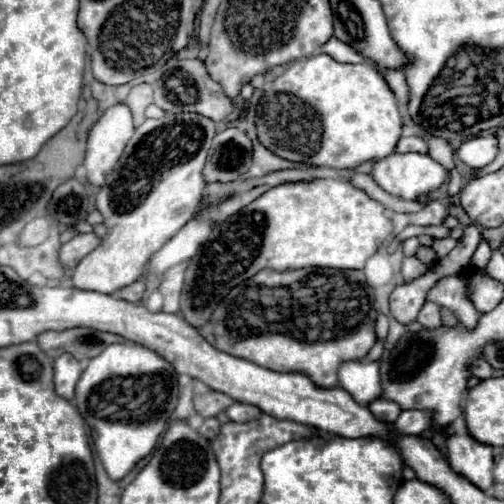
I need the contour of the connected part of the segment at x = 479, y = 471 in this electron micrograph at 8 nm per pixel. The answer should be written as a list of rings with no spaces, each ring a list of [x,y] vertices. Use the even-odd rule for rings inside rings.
[[[455,434],[447,440],[447,458],[451,468],[475,484],[479,490],[493,486],[493,450],[479,444],[469,434]]]

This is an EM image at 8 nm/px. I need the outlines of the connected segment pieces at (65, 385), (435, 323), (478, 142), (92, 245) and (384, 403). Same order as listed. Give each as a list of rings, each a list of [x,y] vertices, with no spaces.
[[[65,354],[65,356],[57,356],[53,360],[53,380],[55,380],[55,392],[69,400],[73,398],[73,392],[75,392],[75,384],[77,380],[81,378],[81,372],[83,372],[83,366],[79,364],[79,360],[75,360],[73,356]]]
[[[425,302],[419,316],[417,316],[417,322],[423,326],[423,328],[439,328],[441,326],[441,316],[439,316],[439,306],[433,304],[433,302]]]
[[[483,134],[475,136],[461,144],[461,148],[455,152],[461,162],[465,162],[471,168],[483,168],[491,164],[497,156],[497,138],[495,134]]]
[[[89,232],[89,234],[77,234],[73,240],[69,240],[67,244],[61,246],[59,258],[61,258],[61,262],[63,262],[65,266],[75,268],[81,258],[85,258],[91,250],[97,248],[99,242],[101,242],[101,240],[99,240],[93,232]]]
[[[381,398],[373,400],[367,408],[379,422],[385,422],[385,424],[391,424],[401,414],[401,408],[397,408],[397,404],[393,404],[391,400],[381,400]]]

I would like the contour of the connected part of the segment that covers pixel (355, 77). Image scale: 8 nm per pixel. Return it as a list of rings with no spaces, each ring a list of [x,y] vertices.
[[[329,54],[301,58],[271,84],[257,106],[257,138],[283,160],[327,168],[357,168],[369,160],[381,160],[395,152],[401,136],[401,114],[385,78],[371,64],[341,64]]]

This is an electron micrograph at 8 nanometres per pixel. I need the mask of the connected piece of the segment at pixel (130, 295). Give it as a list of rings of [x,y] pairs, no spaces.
[[[137,280],[129,288],[123,288],[121,292],[117,292],[117,296],[127,302],[141,302],[143,294],[145,294],[145,280]]]

